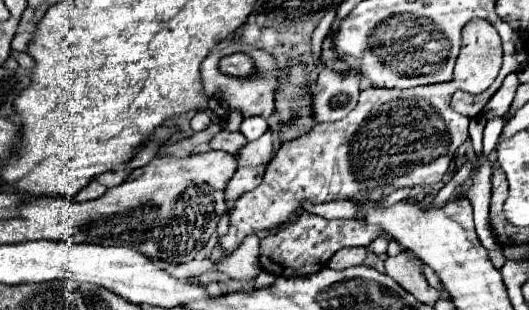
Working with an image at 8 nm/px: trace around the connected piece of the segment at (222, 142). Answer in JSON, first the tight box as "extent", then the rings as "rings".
{"extent":[209,131,247,153],"rings":[[[219,131],[211,141],[209,141],[209,147],[211,149],[223,149],[227,153],[233,153],[239,151],[243,147],[243,143],[247,143],[247,139],[237,131],[237,133],[229,133],[229,131]]]}

